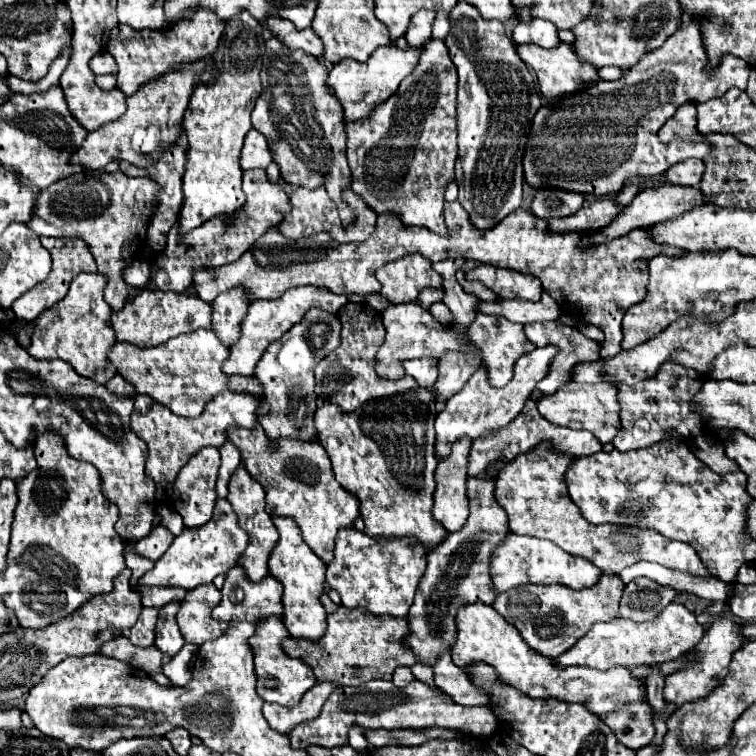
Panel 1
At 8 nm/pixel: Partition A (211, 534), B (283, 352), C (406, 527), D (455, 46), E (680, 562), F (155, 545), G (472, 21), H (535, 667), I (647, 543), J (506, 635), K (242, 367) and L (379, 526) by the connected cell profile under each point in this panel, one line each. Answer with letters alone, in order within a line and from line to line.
A
B
C L
D G
E I
F
H J
K

